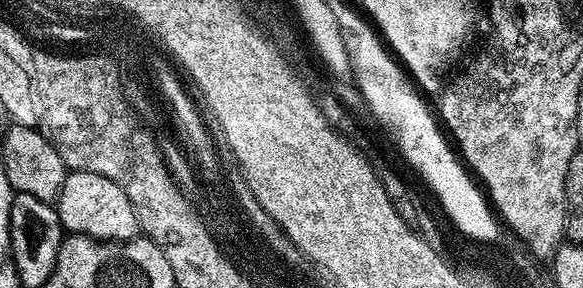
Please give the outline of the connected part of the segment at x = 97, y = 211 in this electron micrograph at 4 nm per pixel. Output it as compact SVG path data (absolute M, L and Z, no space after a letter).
M89 171L68 172L53 204L64 230L71 235L80 233L86 237L98 237L100 241L129 241L140 232L129 195L105 175Z

